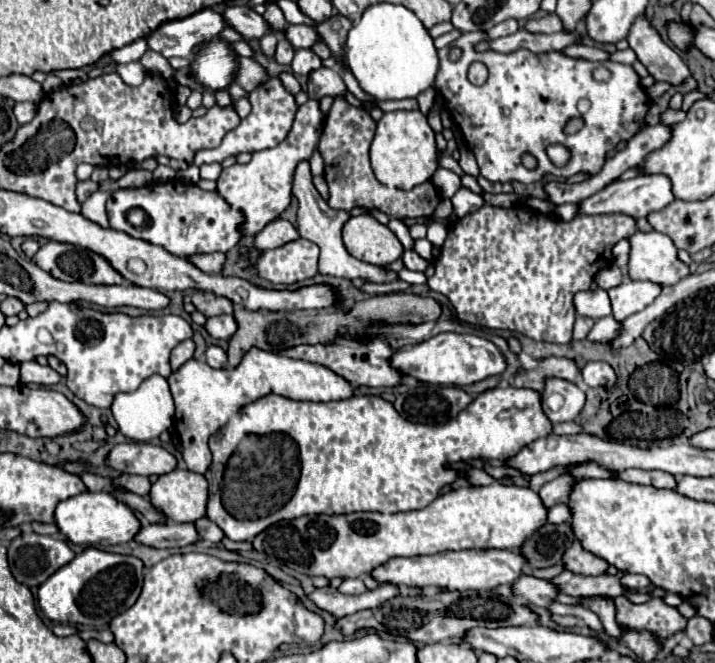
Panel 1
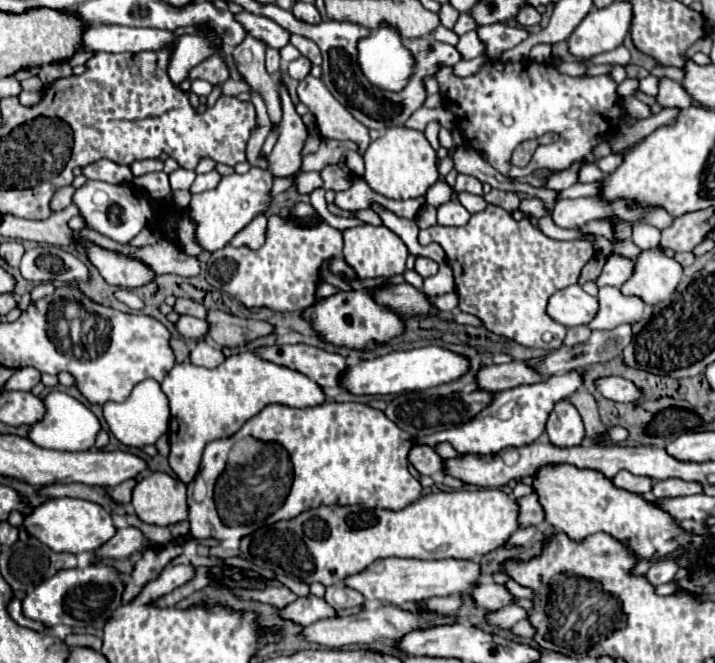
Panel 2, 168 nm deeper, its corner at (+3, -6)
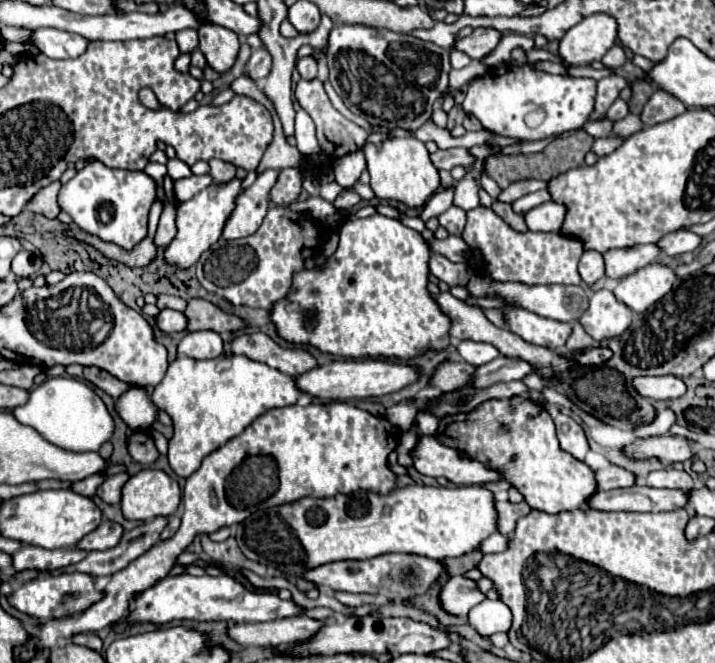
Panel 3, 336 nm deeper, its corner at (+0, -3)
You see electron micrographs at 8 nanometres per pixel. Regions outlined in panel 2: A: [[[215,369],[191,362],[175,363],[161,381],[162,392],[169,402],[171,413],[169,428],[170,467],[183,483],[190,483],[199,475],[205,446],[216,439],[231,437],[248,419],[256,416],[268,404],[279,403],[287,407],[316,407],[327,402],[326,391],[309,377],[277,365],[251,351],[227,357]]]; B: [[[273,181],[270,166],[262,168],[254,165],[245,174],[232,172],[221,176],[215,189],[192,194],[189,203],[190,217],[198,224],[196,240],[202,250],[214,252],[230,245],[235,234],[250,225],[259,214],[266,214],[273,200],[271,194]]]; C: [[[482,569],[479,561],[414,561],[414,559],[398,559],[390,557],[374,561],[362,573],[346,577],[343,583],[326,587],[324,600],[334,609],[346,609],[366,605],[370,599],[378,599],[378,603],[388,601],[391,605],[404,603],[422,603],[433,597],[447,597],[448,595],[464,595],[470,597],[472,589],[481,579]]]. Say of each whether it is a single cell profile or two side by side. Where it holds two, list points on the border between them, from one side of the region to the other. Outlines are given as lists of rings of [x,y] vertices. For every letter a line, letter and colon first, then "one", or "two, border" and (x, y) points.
A: one
B: one
C: two, border (342, 584), (357, 590), (366, 602)

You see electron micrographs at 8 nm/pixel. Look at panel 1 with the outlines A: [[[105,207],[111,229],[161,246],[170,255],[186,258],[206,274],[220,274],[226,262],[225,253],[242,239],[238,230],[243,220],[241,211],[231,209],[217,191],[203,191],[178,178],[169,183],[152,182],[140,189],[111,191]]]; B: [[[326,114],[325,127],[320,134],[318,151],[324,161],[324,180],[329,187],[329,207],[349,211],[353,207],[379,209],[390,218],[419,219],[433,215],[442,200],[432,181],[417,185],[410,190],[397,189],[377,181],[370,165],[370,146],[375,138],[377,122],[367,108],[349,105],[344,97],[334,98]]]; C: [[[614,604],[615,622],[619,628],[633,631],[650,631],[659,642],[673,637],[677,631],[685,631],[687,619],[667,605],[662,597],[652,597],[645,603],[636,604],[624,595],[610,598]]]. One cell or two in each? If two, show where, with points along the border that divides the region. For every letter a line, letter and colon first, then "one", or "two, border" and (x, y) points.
A: two, border (224, 254), (219, 251), (199, 252), (185, 257)
B: one
C: one

